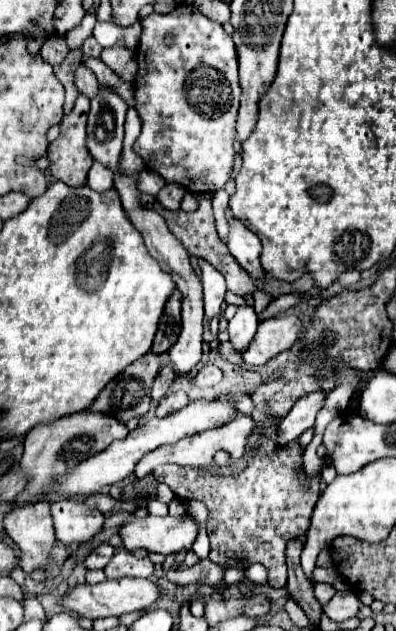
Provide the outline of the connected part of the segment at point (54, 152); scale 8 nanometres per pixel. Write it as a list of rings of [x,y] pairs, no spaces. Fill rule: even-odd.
[[[78,94],[74,108],[60,120],[60,136],[48,146],[48,158],[52,162],[54,178],[70,186],[84,184],[86,172],[94,162],[86,148],[88,110],[90,98]]]

